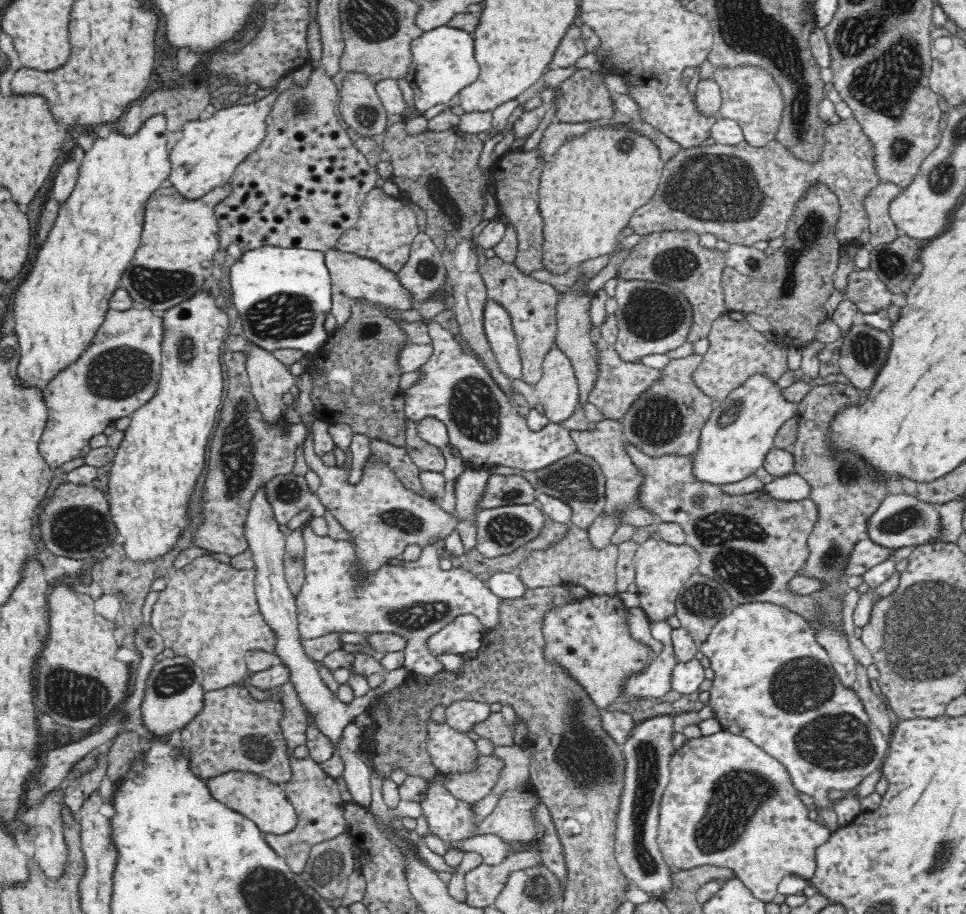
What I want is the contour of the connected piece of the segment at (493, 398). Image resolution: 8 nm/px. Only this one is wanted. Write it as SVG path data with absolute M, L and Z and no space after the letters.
M408 310L407 313L395 316L397 321L404 323L421 321L426 324L433 344L431 357L420 368L424 378L414 388L404 392L406 416L415 423L425 418L443 422L449 444L457 450L465 468L486 470L493 466L503 466L528 472L547 469L579 452L578 445L572 440L571 430L562 428L560 423L549 421L541 431L531 430L526 417L520 417L513 410L509 398L480 361L466 354L464 346L438 322L423 319L417 310Z

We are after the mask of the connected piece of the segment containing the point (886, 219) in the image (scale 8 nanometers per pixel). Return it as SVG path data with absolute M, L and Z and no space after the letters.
M882 181L868 194L865 210L870 223L865 239L869 248L891 244L900 236L900 230L891 220L889 207L902 192L903 189L896 184Z

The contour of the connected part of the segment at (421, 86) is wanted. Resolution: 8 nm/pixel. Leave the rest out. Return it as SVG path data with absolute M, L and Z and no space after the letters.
M442 25L423 33L411 42L412 64L408 70L407 81L414 90L414 108L425 113L438 104L448 108L452 96L476 82L480 65L475 57L475 38L471 31L460 27Z

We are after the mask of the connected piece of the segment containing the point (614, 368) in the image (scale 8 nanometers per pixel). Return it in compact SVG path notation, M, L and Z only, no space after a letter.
M614 349L601 351L599 359L600 374L590 393L589 402L597 406L606 419L619 420L644 393L663 381L661 369L650 368L640 362L624 362Z

